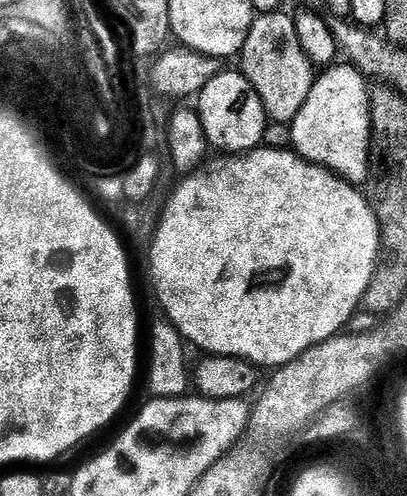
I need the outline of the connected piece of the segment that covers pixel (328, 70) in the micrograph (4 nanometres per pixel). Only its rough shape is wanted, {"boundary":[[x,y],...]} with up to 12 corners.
{"boundary":[[336,62],[317,75],[312,163],[364,186],[374,168],[372,101],[364,73]]}

